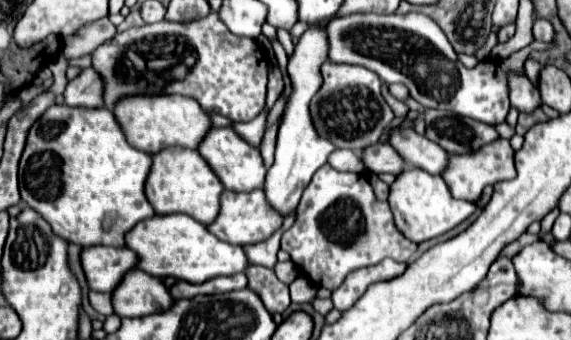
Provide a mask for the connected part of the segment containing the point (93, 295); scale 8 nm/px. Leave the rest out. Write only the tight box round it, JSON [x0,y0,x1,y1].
[88,292,112,316]

